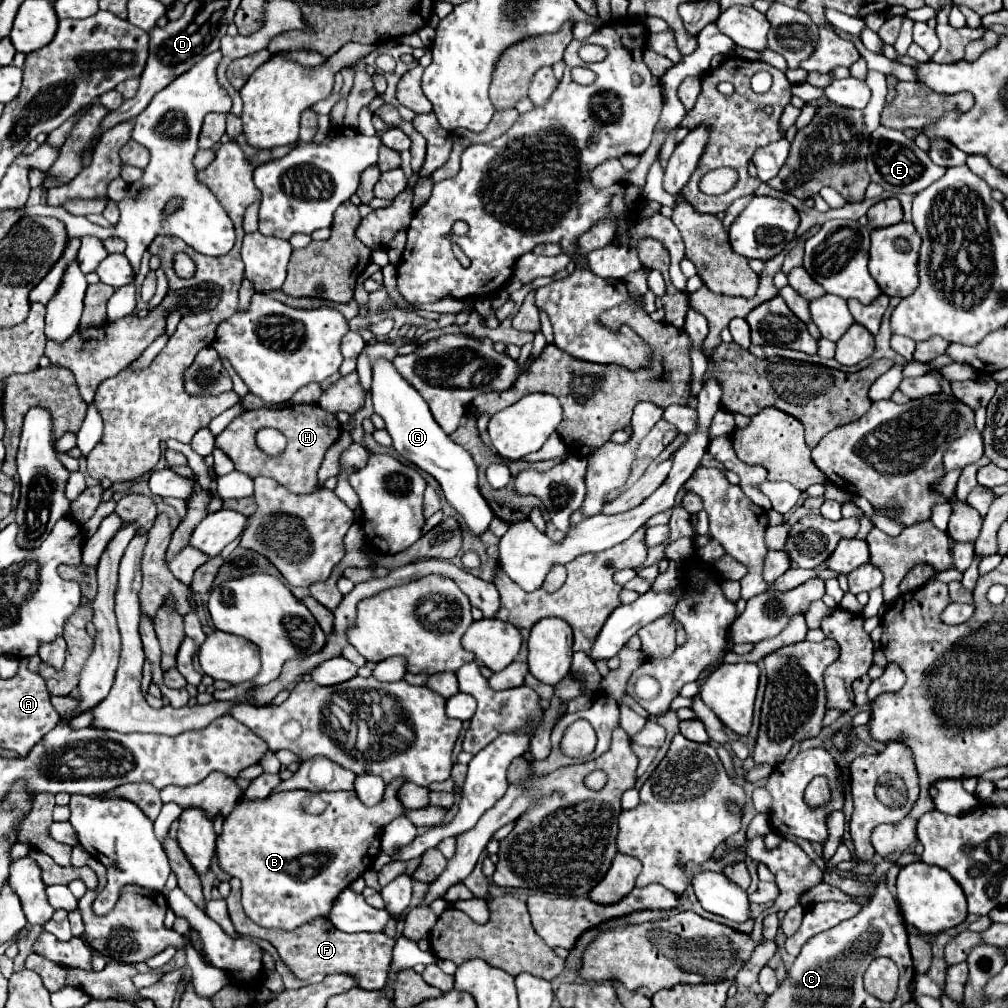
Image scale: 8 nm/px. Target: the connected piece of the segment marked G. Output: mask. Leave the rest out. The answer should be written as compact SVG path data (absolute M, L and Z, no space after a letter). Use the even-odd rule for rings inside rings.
M389 359L375 361L371 395L373 395L375 413L381 415L383 421L387 423L387 431L393 437L395 451L403 455L407 461L411 461L413 465L417 465L419 469L433 475L435 481L441 485L445 501L463 519L463 525L471 531L471 535L481 537L491 525L493 511L479 491L477 467L471 455L461 445L453 443L449 435L443 433L443 429L439 429L425 399L395 371Z

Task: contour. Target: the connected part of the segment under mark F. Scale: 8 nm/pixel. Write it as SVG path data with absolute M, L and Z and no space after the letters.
M231 879L231 895L225 899L229 917L243 937L261 937L267 939L281 955L281 959L293 969L293 973L301 979L309 979L315 973L349 973L359 979L359 987L363 989L383 989L385 977L391 963L391 953L395 939L387 937L383 932L378 933L343 933L337 931L327 919L313 919L311 923L305 923L299 927L299 931L267 931L265 927L255 927L251 919L247 919L243 907L241 907L241 883L239 879Z

